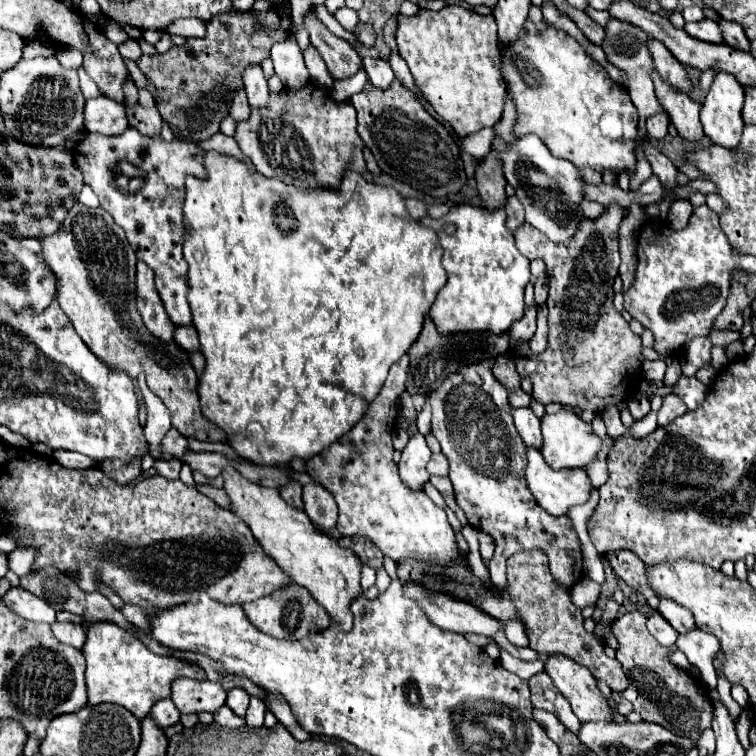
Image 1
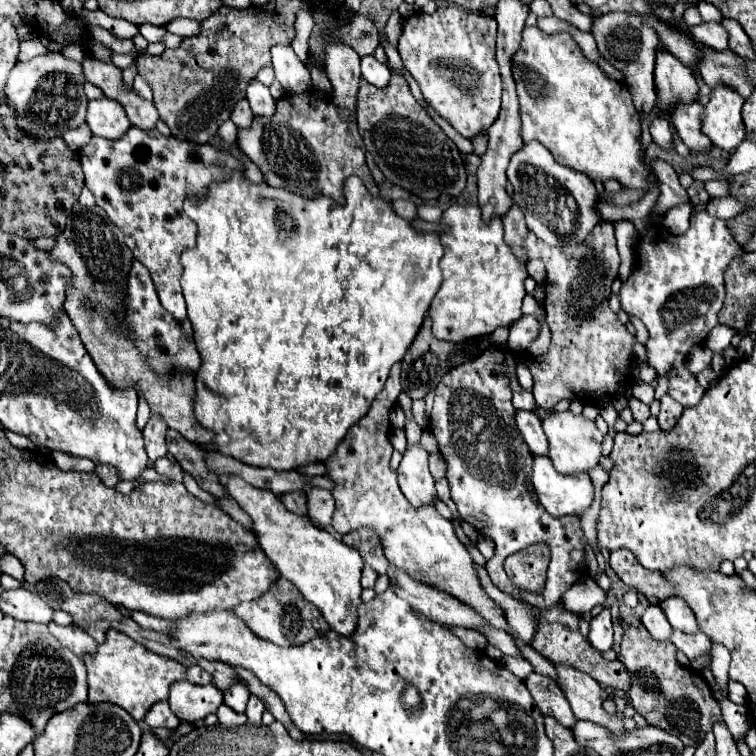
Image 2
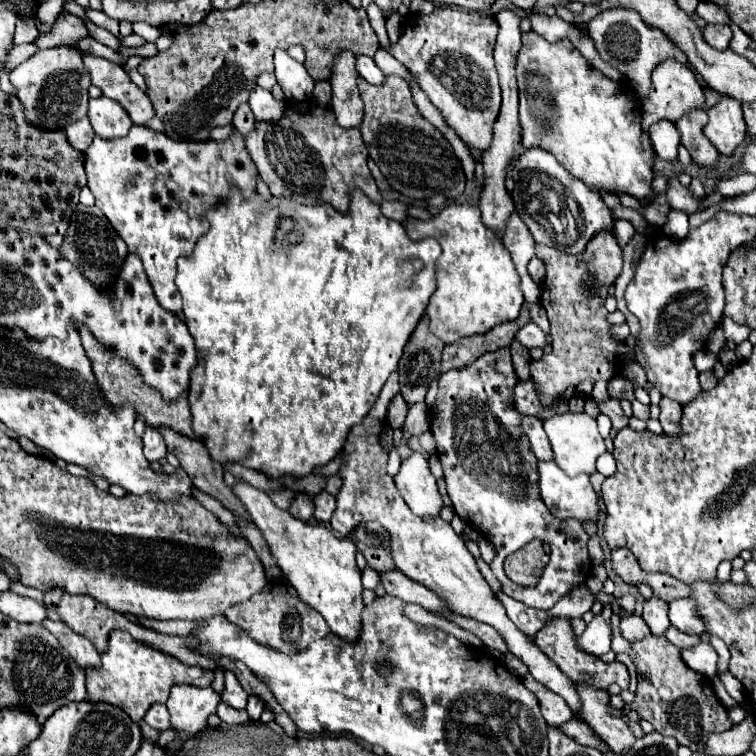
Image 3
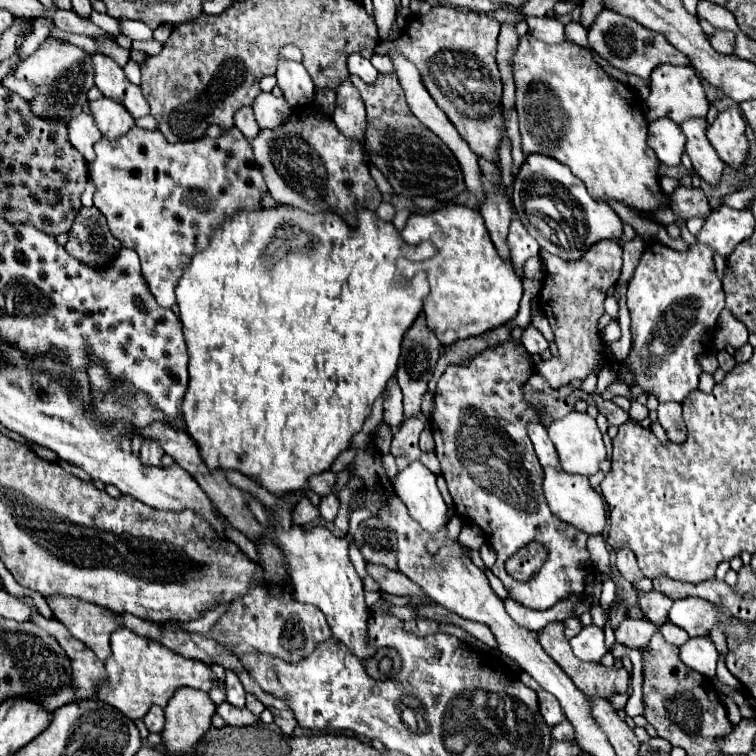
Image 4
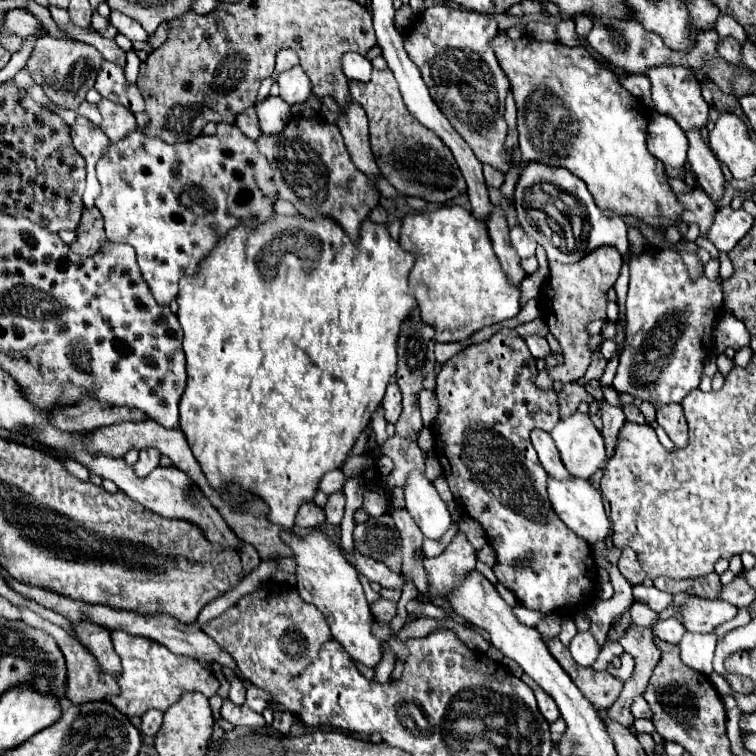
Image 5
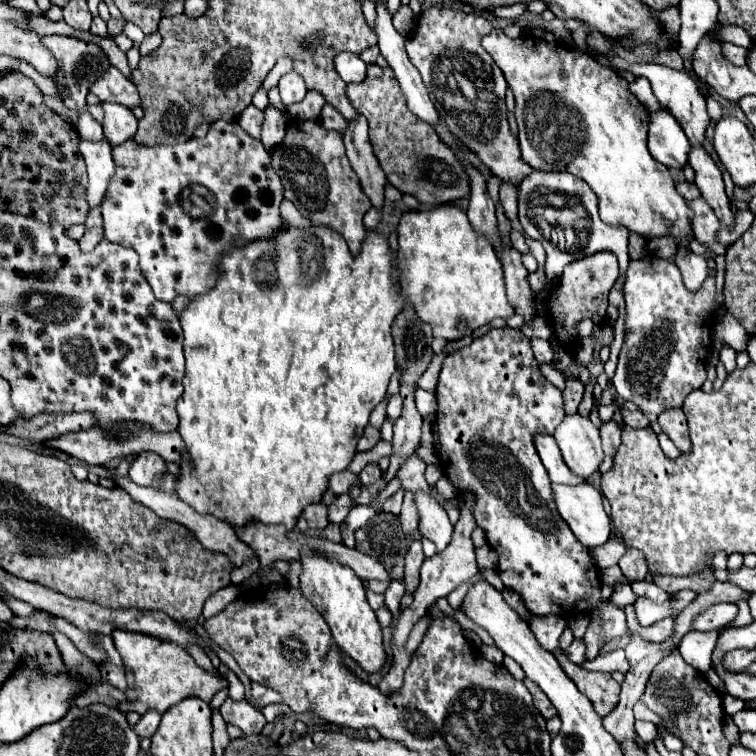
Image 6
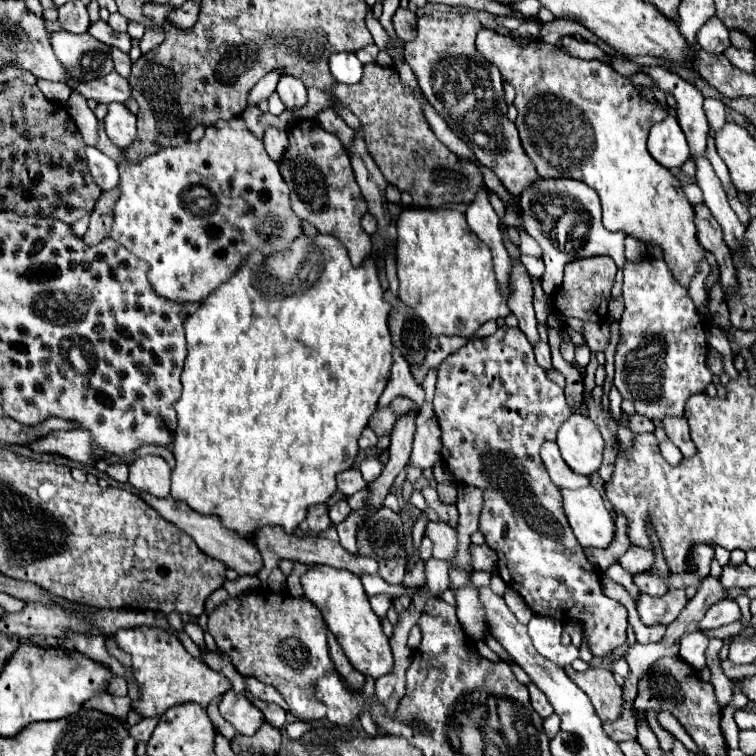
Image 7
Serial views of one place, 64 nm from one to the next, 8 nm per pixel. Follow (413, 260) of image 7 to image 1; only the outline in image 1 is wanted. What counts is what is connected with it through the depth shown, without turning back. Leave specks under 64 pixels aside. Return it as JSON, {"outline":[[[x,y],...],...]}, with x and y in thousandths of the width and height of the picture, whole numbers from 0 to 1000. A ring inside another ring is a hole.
{"outline":[[[606,270],[593,278],[593,283],[582,291],[571,291],[561,286],[556,291],[561,299],[569,299],[579,307],[582,323],[587,328],[585,352],[593,362],[593,370],[587,381],[579,386],[569,418],[577,429],[577,437],[585,444],[603,442],[603,439],[638,439],[648,437],[653,442],[664,442],[675,434],[677,426],[688,423],[693,418],[693,381],[701,370],[701,344],[688,336],[688,331],[680,323],[680,312],[669,302],[669,280],[640,280],[635,272],[624,270]]]}

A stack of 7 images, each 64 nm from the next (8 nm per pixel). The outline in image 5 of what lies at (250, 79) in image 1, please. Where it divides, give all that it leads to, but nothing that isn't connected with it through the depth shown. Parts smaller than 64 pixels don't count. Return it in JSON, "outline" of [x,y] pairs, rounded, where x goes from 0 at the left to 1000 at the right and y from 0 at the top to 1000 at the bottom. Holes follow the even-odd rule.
{"outline":[[[352,130],[347,138],[339,140],[341,146],[341,156],[344,156],[344,169],[347,169],[347,177],[352,180],[368,180],[376,175],[386,148],[384,148],[384,140],[376,138],[376,132],[370,130]]]}

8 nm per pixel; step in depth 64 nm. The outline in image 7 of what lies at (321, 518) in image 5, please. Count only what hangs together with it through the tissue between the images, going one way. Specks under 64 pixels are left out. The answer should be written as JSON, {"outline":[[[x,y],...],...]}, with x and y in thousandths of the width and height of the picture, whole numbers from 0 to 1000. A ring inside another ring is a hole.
{"outline":[[[415,669],[407,675],[407,685],[405,685],[407,701],[410,704],[426,704],[431,698],[437,698],[437,685],[434,685],[434,672],[431,669]]]}

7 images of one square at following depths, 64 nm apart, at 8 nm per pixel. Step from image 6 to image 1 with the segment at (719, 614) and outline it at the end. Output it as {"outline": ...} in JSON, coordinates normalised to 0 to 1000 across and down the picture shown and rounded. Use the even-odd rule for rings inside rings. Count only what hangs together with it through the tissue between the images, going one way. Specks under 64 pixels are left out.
{"outline":[[[876,791],[873,794],[873,802],[870,802],[870,810],[886,823],[886,828],[894,836],[913,836],[921,828],[915,810],[910,804],[905,804],[902,799],[892,796],[892,794]]]}

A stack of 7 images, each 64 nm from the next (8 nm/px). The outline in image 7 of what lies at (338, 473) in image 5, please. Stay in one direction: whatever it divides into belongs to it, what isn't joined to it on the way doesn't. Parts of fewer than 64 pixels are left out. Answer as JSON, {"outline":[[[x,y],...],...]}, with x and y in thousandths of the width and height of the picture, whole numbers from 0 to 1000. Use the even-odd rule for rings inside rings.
{"outline":[[[471,619],[450,624],[444,630],[444,635],[447,635],[447,648],[455,651],[458,656],[466,656],[466,653],[471,653],[471,651],[476,651],[476,648],[484,646],[484,638],[481,638],[476,622],[471,622]]]}

